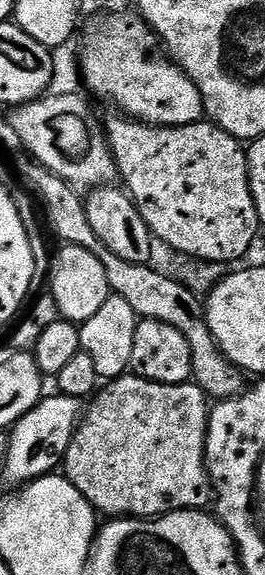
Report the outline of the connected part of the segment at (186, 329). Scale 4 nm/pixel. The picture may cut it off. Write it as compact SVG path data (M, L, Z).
M27 154L16 161L19 173L30 183L31 187L40 193L45 207L48 209L50 223L55 233L62 239L61 242L69 246L86 249L98 257L102 267L106 269L109 290L124 301L129 302L137 318L162 321L163 324L172 325L178 329L186 341L189 342L191 351L191 367L193 380L200 385L205 394L213 400L228 399L230 396L239 395L244 389L242 384L243 374L239 368L233 366L222 354L213 334L210 333L208 322L205 320L203 300L191 293L181 285L173 276L168 276L152 269L150 265L122 261L117 254L111 253L101 239L94 233L90 226L83 198L75 188L69 186L64 179L50 173L39 162Z

